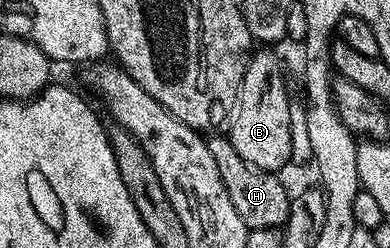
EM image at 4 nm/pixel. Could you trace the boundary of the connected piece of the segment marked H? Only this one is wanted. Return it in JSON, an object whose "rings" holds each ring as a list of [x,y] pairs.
{"rings":[[[212,136],[207,139],[210,148],[210,156],[214,156],[214,164],[218,164],[218,176],[222,180],[222,184],[226,184],[226,192],[230,196],[230,204],[234,204],[234,212],[238,212],[238,216],[242,216],[244,225],[249,230],[257,230],[258,228],[274,228],[275,226],[283,227],[288,220],[288,213],[292,207],[292,198],[288,190],[279,182],[277,175],[270,170],[259,170],[254,168],[254,164],[246,164],[246,160],[242,160],[242,156],[238,156],[234,152],[231,141],[227,137],[216,138],[220,136]]]}

